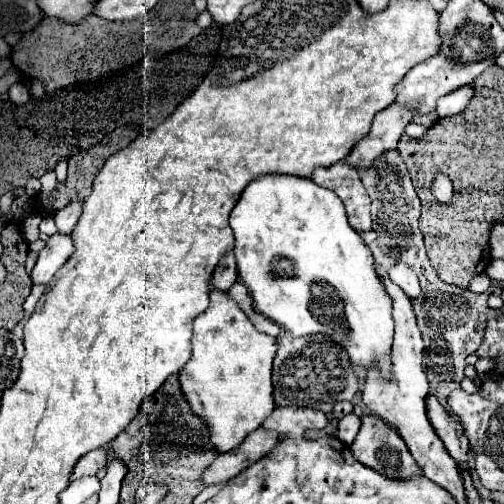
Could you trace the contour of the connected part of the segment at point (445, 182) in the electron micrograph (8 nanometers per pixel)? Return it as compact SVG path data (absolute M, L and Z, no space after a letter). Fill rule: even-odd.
M436 174L430 190L440 204L450 204L450 200L454 198L454 186L448 174Z

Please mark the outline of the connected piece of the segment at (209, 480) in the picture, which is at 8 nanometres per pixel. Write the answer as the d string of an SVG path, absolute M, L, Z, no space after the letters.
M260 428L254 430L238 448L226 454L218 454L216 460L200 476L200 482L204 486L214 486L234 478L238 472L254 464L262 454L268 454L268 450L274 448L274 442L276 442L276 434L264 432Z

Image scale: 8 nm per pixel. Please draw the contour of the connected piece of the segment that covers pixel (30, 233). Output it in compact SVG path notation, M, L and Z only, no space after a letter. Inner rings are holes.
M30 214L28 218L22 220L22 234L30 244L40 238L40 230L38 230L40 220L42 220L42 216L38 216L38 214Z

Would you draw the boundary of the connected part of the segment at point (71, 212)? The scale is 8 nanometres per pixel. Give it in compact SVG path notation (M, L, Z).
M72 202L70 206L58 210L54 214L54 222L58 226L58 234L70 234L82 214L82 202Z

